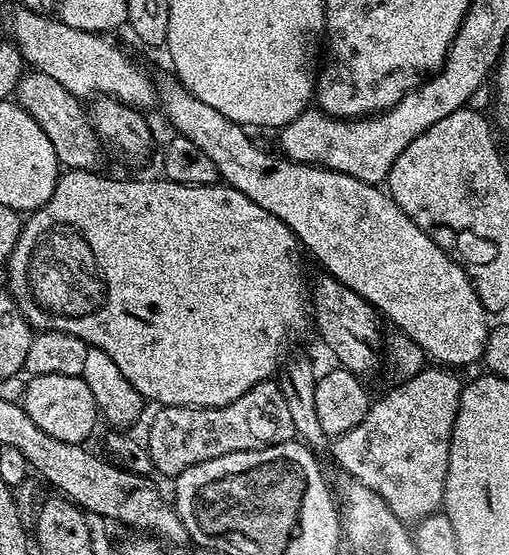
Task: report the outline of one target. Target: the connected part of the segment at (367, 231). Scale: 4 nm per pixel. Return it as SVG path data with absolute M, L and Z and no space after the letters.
M168 78L163 81L160 80L159 83L159 107L165 110L165 115L169 118L170 125L174 127L172 130L176 134L187 137L187 141L192 141L194 145L199 145L199 149L203 149L203 153L207 153L207 157L211 157L211 161L215 161L215 169L219 169L224 186L239 189L239 193L251 197L251 201L255 201L255 205L259 205L259 209L267 209L267 213L279 217L279 221L283 221L283 225L287 225L291 229L291 233L297 238L298 244L306 252L309 250L321 262L320 270L324 274L335 277L347 289L359 293L359 297L366 299L384 318L386 315L391 322L397 325L396 330L400 334L406 335L411 341L415 341L434 364L444 365L449 369L458 369L457 367L465 367L468 363L475 362L476 359L478 362L484 356L485 342L491 330L490 316L487 314L485 306L479 301L467 273L458 263L453 262L453 258L446 251L439 249L439 245L435 245L435 241L431 241L431 237L427 237L427 233L423 233L419 229L419 225L415 225L415 221L411 221L411 217L407 217L407 213L403 213L403 209L399 209L399 205L395 205L395 201L389 196L388 190L372 183L359 181L347 173L332 171L329 167L319 167L311 163L294 163L293 160L286 159L280 153L272 155L271 152L264 151L263 148L257 147L256 141L249 136L252 134L241 124L223 117L223 113L219 113L219 109L211 109L211 105L199 101L199 97L195 97L190 93L176 78Z

